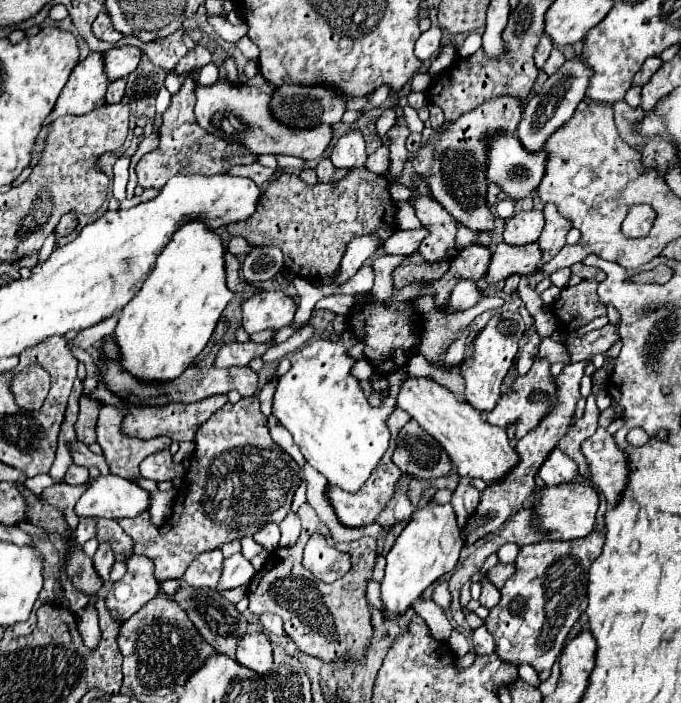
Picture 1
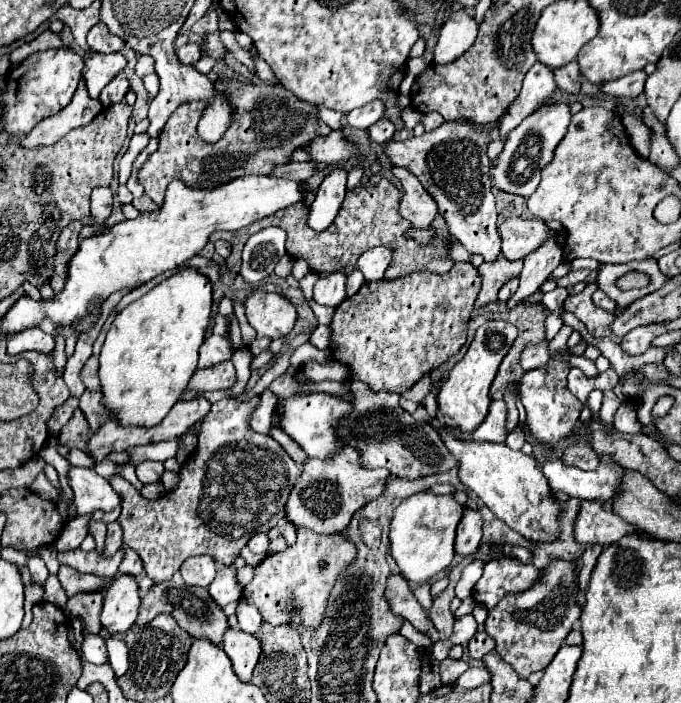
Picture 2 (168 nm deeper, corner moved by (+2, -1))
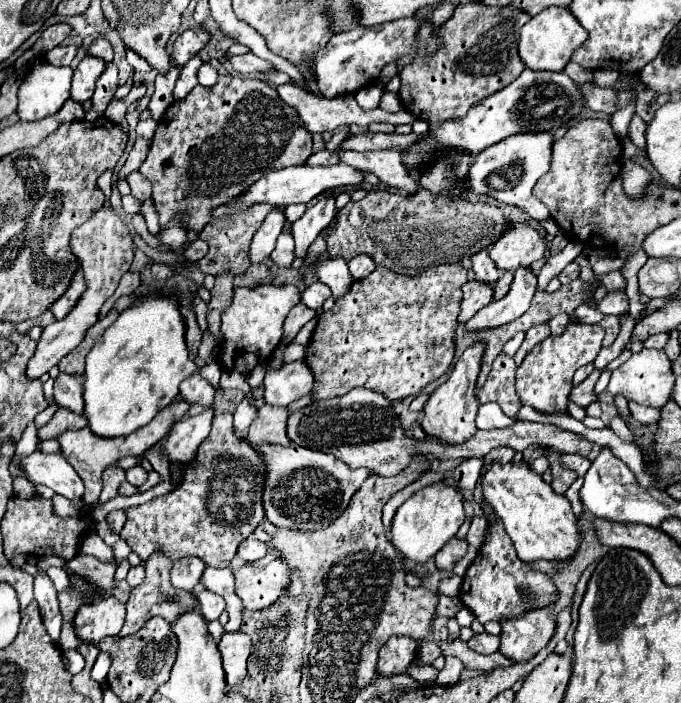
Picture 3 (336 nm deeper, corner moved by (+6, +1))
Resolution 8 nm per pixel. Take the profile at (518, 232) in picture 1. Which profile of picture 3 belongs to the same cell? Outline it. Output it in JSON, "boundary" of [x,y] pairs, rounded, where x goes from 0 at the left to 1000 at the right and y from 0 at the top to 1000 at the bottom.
{"boundary":[[[752,317],[749,326],[720,351],[717,363],[737,385],[758,385],[799,366],[802,340],[781,323]]]}

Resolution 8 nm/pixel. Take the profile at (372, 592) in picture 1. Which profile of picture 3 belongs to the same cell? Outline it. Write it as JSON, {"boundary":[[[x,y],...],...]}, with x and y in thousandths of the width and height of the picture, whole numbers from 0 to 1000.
{"boundary":[[[620,912],[620,923],[617,923],[617,943],[634,946],[634,940],[637,940],[640,935],[649,935],[649,923],[646,923],[640,915]]]}

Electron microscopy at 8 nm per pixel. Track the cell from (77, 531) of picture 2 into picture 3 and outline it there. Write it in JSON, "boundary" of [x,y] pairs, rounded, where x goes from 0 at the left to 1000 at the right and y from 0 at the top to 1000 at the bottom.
{"boundary":[[[273,570],[253,573],[253,576],[247,576],[244,582],[238,582],[238,585],[232,587],[232,593],[229,593],[223,602],[217,602],[211,610],[206,610],[206,613],[200,613],[200,616],[194,616],[194,619],[188,619],[188,622],[150,624],[150,622],[135,619],[129,607],[115,610],[115,613],[94,613],[94,616],[88,616],[88,622],[82,622],[82,627],[85,627],[85,633],[88,633],[88,642],[91,642],[91,647],[97,650],[97,656],[103,656],[103,661],[112,667],[112,673],[117,676],[117,681],[120,681],[123,690],[126,690],[126,698],[123,698],[120,713],[123,713],[123,716],[138,716],[138,713],[144,713],[144,704],[147,704],[147,698],[150,698],[150,681],[147,681],[150,670],[153,670],[159,661],[170,659],[173,653],[179,653],[179,650],[185,650],[185,647],[209,647],[211,642],[217,642],[223,633],[229,633],[229,627],[235,627],[235,624],[247,616],[247,610],[256,605],[258,596],[270,593],[270,590],[276,587],[276,582],[279,582],[279,573],[273,573]]]}

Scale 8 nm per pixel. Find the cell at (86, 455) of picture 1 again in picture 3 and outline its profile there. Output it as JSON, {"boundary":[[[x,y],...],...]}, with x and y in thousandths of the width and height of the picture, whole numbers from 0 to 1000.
{"boundary":[[[317,590],[311,599],[308,619],[297,627],[288,653],[273,661],[267,687],[241,707],[229,707],[203,721],[185,724],[188,741],[176,755],[176,764],[191,775],[191,781],[214,798],[226,784],[241,784],[250,798],[261,798],[279,789],[294,792],[302,804],[326,809],[338,807],[349,775],[388,741],[385,724],[385,696],[388,696],[388,656],[385,650],[341,610],[341,590]]]}

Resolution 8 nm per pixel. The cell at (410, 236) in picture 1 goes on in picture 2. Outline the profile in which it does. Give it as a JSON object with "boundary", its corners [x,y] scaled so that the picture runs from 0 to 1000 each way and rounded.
{"boundary":[[[576,351],[540,354],[526,368],[526,383],[537,394],[537,400],[543,400],[543,403],[546,400],[561,400],[564,397],[564,385],[567,385],[573,368],[576,368]]]}

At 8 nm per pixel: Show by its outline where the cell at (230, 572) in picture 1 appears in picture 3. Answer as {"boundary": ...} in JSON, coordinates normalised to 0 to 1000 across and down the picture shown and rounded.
{"boundary":[[[302,838],[291,846],[291,858],[294,858],[294,872],[300,875],[302,883],[317,883],[329,869],[329,852]]]}

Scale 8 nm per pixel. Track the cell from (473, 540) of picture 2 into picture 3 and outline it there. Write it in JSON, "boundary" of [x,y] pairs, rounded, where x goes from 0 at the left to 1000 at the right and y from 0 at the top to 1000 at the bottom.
{"boundary":[[[670,764],[658,772],[658,775],[652,775],[652,781],[637,792],[637,798],[640,798],[640,809],[646,809],[646,812],[664,812],[664,807],[681,792],[681,787],[684,787],[684,770],[673,770]]]}

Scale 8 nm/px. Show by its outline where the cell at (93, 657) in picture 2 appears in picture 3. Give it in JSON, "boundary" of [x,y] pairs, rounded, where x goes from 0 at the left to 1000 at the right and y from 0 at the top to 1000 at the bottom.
{"boundary":[[[147,929],[141,943],[138,943],[138,949],[135,949],[135,966],[150,974],[153,966],[156,966],[159,952],[162,952],[162,932],[159,929]]]}

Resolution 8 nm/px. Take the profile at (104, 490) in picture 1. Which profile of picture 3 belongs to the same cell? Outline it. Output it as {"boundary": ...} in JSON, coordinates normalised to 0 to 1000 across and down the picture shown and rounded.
{"boundary":[[[50,642],[29,653],[26,664],[47,690],[68,690],[97,710],[117,710],[123,704],[123,687],[106,661],[88,644]]]}

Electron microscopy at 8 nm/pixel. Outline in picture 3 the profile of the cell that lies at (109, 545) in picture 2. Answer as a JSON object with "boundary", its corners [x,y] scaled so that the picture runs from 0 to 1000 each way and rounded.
{"boundary":[[[164,727],[156,738],[159,738],[164,755],[167,755],[167,758],[176,758],[176,752],[179,752],[182,744],[185,744],[185,730],[182,730],[182,727]]]}

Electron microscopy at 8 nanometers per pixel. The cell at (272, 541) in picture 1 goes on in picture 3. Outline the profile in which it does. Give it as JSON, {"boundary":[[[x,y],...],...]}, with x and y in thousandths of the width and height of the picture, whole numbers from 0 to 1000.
{"boundary":[[[373,761],[364,764],[364,770],[358,770],[358,772],[352,775],[352,781],[349,781],[349,789],[355,792],[358,801],[379,798],[379,795],[385,795],[391,787],[394,787],[394,778],[391,778],[385,770],[379,770]]]}

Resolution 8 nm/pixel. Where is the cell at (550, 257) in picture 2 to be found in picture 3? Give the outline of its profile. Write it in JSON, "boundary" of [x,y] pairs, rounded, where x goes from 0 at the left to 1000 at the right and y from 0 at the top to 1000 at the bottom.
{"boundary":[[[767,380],[755,388],[752,408],[746,420],[734,428],[722,428],[711,440],[705,440],[684,462],[684,471],[708,471],[708,468],[725,468],[734,462],[743,462],[764,448],[769,448],[778,437],[778,428],[787,417],[787,391],[775,383]]]}

